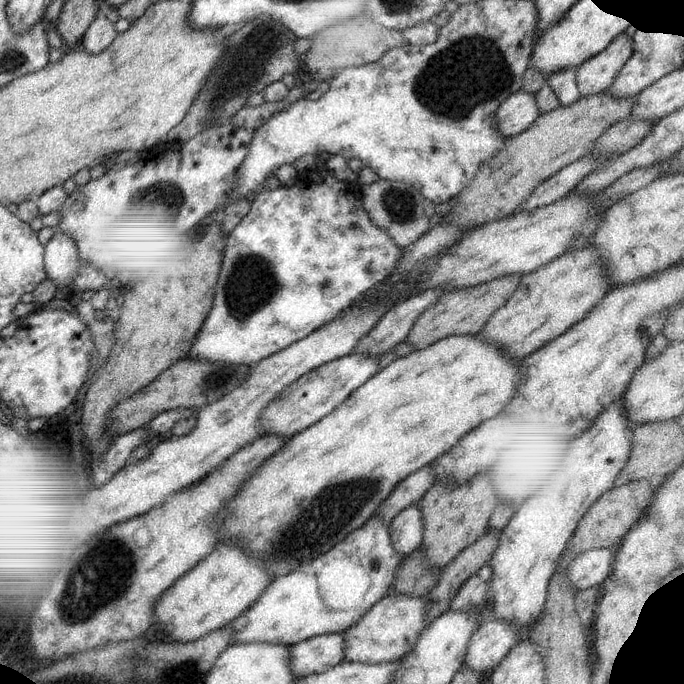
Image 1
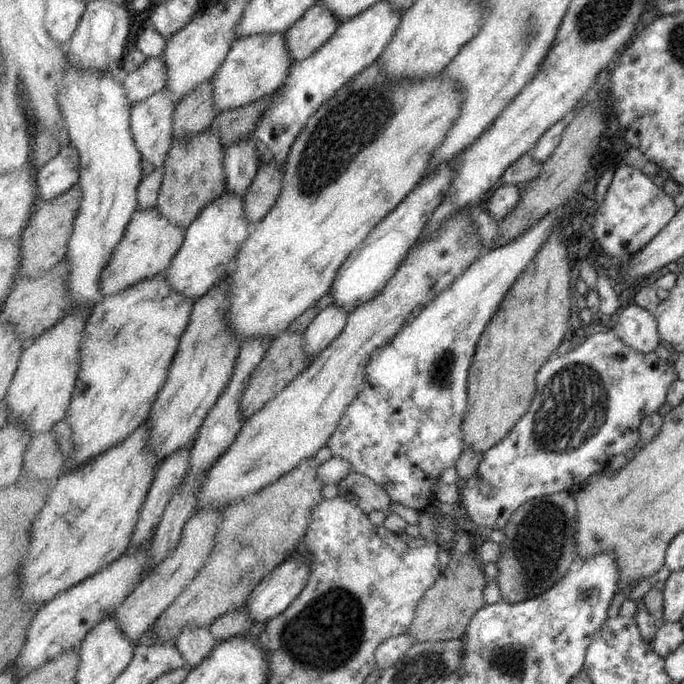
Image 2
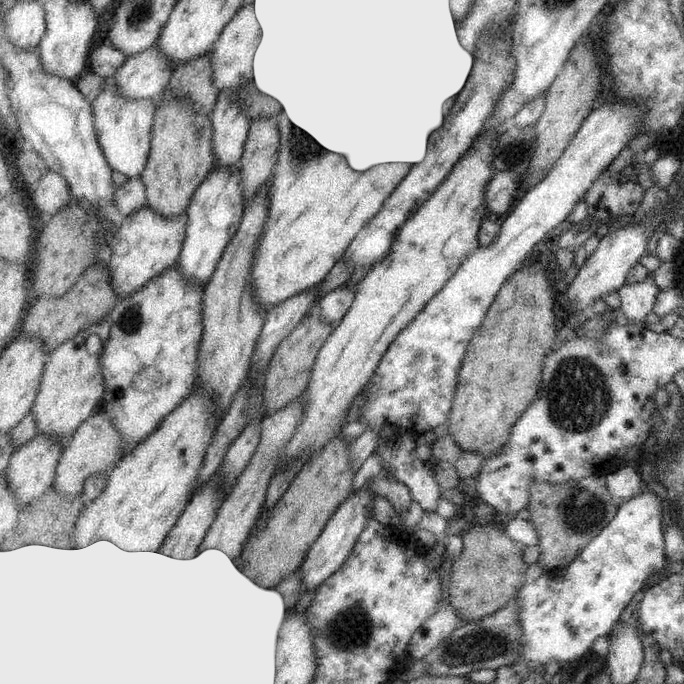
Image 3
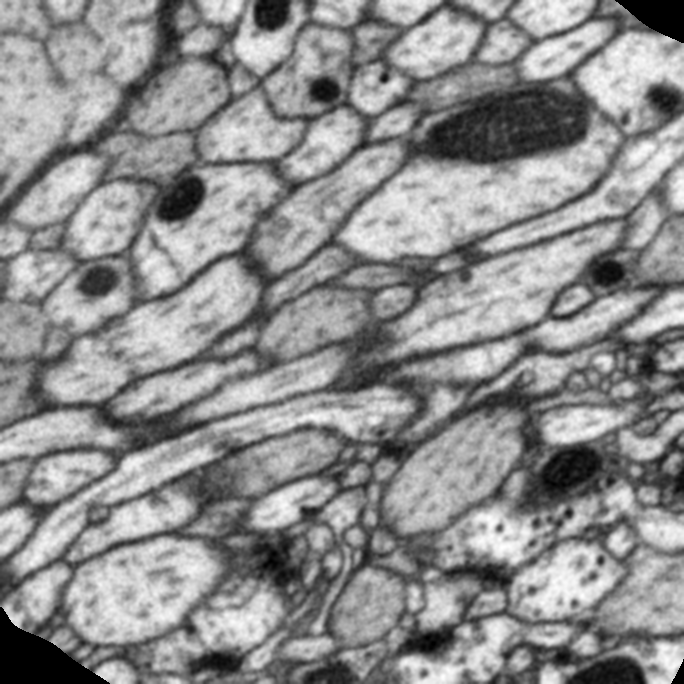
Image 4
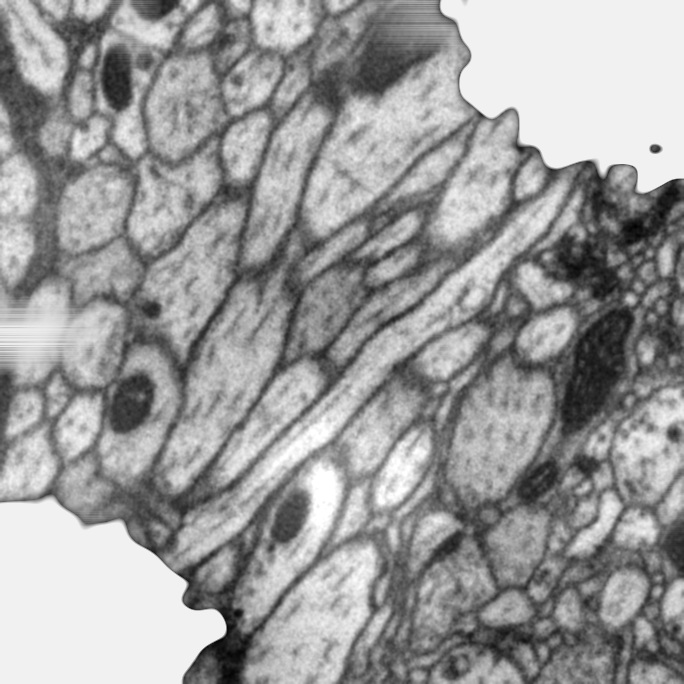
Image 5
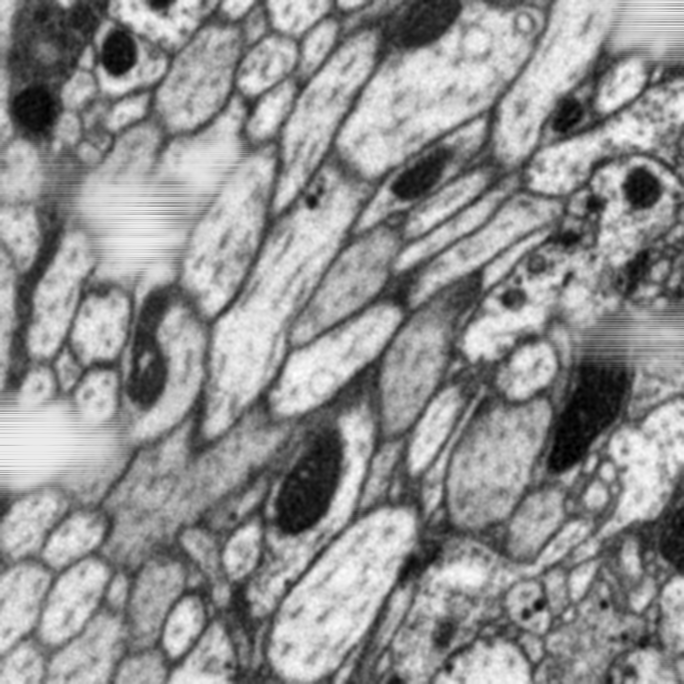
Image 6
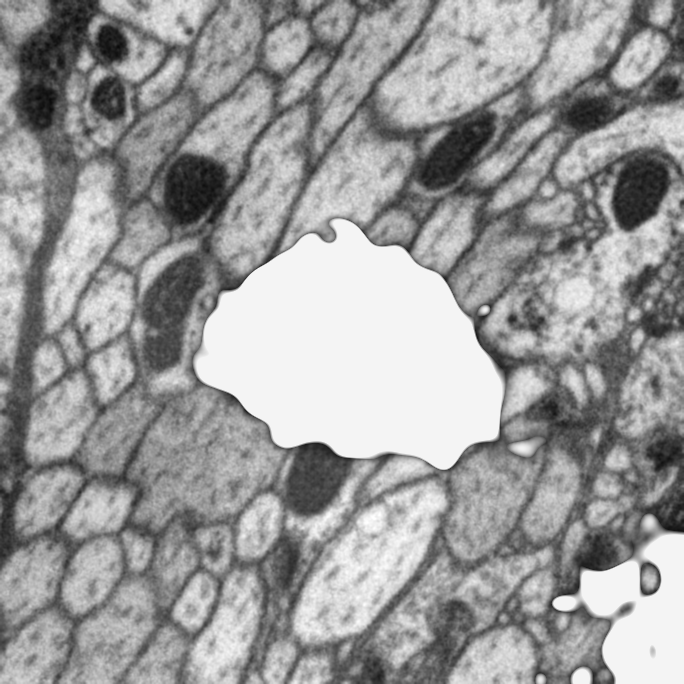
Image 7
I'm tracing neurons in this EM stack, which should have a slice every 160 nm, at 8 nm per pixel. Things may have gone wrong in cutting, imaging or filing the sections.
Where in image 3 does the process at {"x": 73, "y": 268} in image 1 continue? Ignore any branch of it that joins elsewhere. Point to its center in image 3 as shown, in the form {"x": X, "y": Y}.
{"x": 636, "y": 301}

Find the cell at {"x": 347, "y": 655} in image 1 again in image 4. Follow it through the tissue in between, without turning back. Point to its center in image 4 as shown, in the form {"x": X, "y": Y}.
{"x": 449, "y": 39}

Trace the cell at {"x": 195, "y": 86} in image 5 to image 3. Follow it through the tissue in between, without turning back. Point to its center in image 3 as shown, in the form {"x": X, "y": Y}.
{"x": 183, "y": 157}

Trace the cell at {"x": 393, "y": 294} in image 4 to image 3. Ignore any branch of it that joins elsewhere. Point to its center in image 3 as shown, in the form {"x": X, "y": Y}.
{"x": 335, "y": 306}

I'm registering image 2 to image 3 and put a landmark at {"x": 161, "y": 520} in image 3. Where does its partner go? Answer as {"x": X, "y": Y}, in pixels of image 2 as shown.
{"x": 141, "y": 500}

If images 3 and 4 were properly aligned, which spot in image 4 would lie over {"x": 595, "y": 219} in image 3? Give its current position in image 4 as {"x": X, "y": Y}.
{"x": 632, "y": 367}

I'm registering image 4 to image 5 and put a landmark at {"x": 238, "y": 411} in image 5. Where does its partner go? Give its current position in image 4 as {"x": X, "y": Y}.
{"x": 218, "y": 346}

